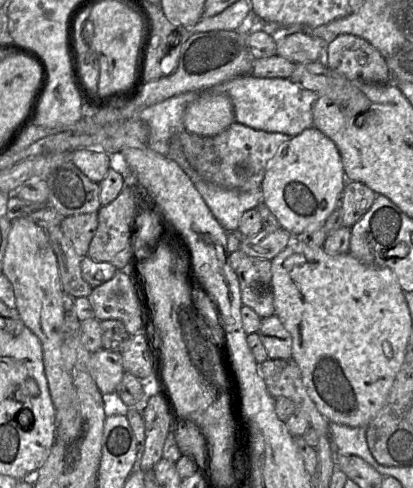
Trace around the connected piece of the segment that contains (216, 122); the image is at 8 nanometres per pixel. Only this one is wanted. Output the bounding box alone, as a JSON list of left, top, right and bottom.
[183,94,234,136]

